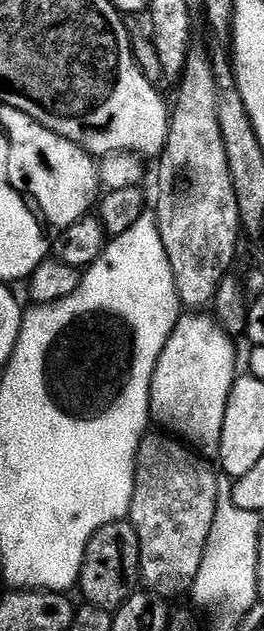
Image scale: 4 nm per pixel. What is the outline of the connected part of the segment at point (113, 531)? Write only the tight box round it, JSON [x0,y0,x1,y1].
[77,519,140,613]

